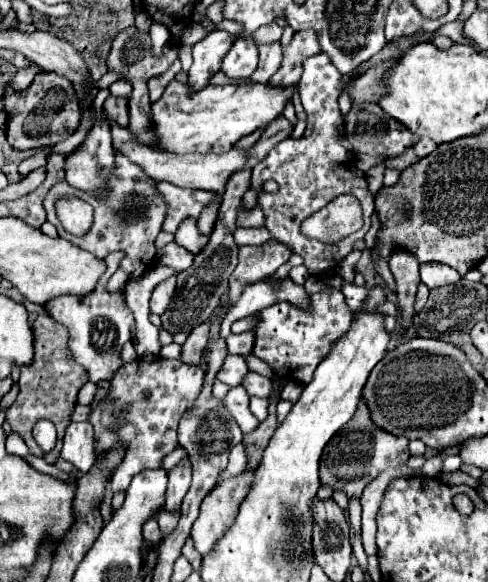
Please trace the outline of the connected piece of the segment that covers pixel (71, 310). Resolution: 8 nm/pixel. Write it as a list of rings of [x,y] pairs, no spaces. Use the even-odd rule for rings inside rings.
[[[110,254],[110,258],[106,258],[108,268],[92,294],[88,294],[84,298],[58,296],[46,304],[46,312],[70,330],[70,350],[72,350],[76,362],[86,368],[90,382],[94,382],[94,384],[100,380],[112,380],[112,374],[116,374],[116,370],[120,366],[124,366],[124,362],[120,360],[120,350],[128,340],[134,338],[134,332],[136,332],[134,318],[124,302],[122,290],[116,290],[116,292],[106,290],[106,282],[116,272],[118,262],[120,262],[120,258],[112,258],[112,256],[114,254]]]

